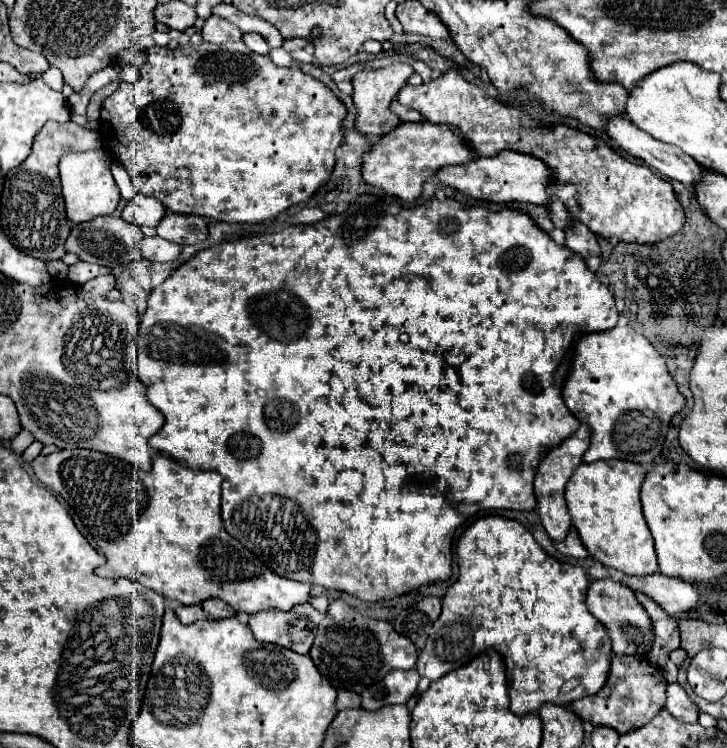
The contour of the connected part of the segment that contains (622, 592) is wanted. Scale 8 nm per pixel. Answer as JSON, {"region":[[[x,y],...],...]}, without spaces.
{"region":[[[610,579],[592,581],[586,591],[586,607],[600,623],[604,623],[604,629],[608,631],[610,641],[612,641],[612,653],[644,655],[652,647],[654,633],[652,633],[650,617],[646,615],[644,607],[638,603],[634,593],[628,587],[624,587],[622,583],[616,583]]]}

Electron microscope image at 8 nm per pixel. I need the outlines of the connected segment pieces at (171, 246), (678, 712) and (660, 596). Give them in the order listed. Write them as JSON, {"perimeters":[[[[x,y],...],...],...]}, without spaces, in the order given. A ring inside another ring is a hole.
{"perimeters":[[[[142,237],[140,243],[138,243],[138,249],[142,253],[142,259],[148,259],[152,263],[156,263],[156,261],[176,261],[180,257],[180,251],[182,251],[180,245],[166,241],[166,239],[160,239],[160,237],[152,237],[152,239]]],[[[672,683],[666,689],[668,701],[666,701],[666,709],[680,721],[684,723],[696,723],[698,721],[698,707],[692,703],[692,699],[686,695],[686,691],[678,685]]],[[[662,573],[634,577],[632,591],[648,595],[672,617],[684,617],[690,609],[694,609],[698,605],[698,591],[692,583],[686,583],[680,579],[670,579]]]]}

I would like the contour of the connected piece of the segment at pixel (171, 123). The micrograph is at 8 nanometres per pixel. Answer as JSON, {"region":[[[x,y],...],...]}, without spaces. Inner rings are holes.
{"region":[[[238,41],[236,45],[224,43],[224,45],[210,45],[210,43],[186,43],[178,47],[150,47],[148,59],[140,69],[140,79],[136,83],[120,81],[118,89],[106,97],[102,103],[102,137],[104,145],[112,149],[114,157],[122,161],[132,177],[132,183],[139,194],[156,197],[162,201],[166,209],[180,215],[202,215],[216,221],[226,223],[262,223],[268,219],[274,219],[278,213],[286,211],[292,205],[306,203],[312,199],[312,195],[330,179],[330,173],[336,163],[336,149],[344,141],[344,127],[342,121],[346,119],[346,107],[344,103],[318,79],[304,73],[302,69],[286,69],[272,65],[270,55],[258,55],[252,51],[244,51],[244,43]]]}

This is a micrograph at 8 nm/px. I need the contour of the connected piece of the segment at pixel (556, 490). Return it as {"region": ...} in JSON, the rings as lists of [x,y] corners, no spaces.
{"region":[[[582,423],[576,433],[572,433],[560,447],[552,449],[538,465],[536,479],[534,479],[534,495],[538,501],[540,521],[552,541],[564,541],[568,535],[568,529],[572,525],[568,509],[566,509],[566,501],[564,501],[564,487],[566,487],[572,471],[582,463],[582,455],[588,449],[588,443],[590,443],[590,427]]]}

